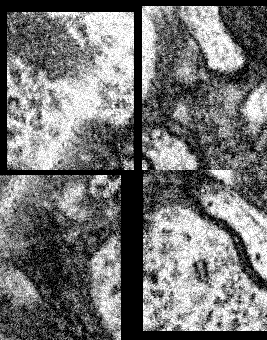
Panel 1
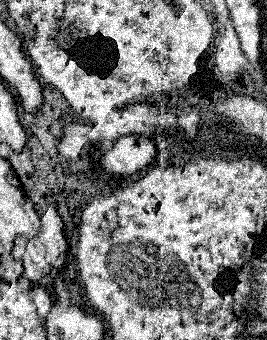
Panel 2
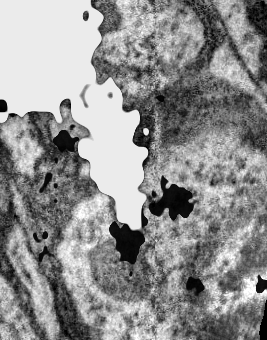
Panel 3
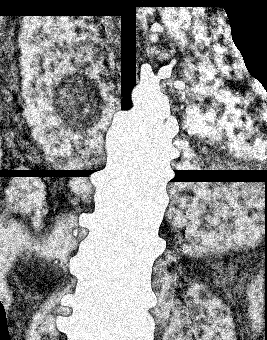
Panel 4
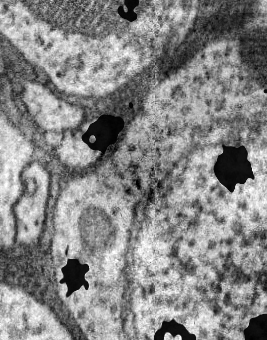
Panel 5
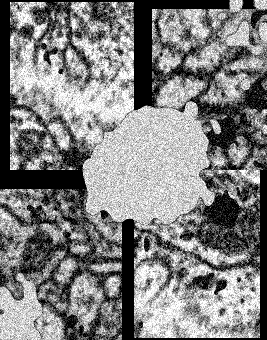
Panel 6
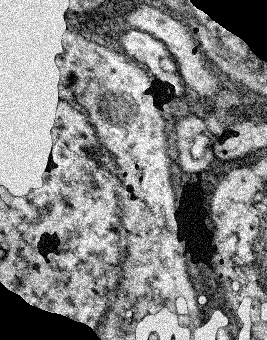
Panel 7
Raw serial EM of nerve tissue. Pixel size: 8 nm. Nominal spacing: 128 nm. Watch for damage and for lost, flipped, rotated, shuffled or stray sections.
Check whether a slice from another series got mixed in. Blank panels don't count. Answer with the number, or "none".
6

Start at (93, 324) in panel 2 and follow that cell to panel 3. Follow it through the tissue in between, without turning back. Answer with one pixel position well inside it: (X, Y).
(42, 297)

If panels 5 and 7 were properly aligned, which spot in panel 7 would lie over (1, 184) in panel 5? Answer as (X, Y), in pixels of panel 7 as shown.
(201, 55)

